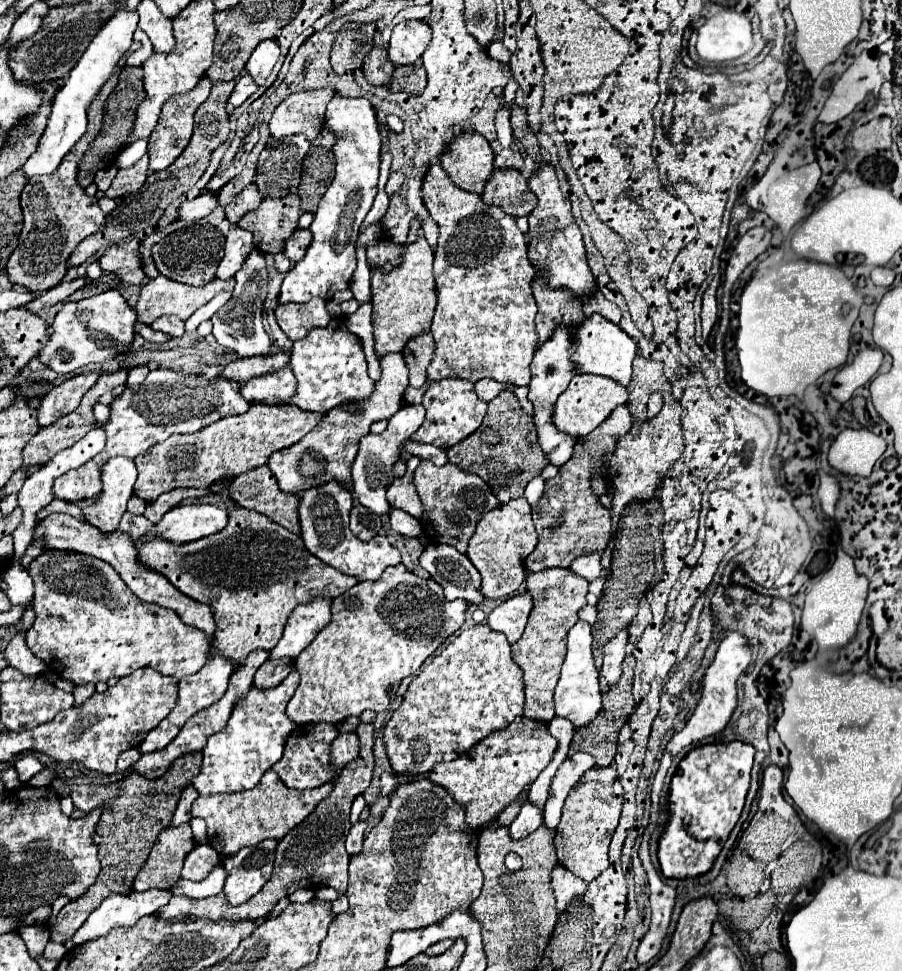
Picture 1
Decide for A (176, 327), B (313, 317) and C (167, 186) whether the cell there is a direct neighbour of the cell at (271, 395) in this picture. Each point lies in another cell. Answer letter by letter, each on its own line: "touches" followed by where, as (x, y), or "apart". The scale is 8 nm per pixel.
A: apart
B: apart
C: apart

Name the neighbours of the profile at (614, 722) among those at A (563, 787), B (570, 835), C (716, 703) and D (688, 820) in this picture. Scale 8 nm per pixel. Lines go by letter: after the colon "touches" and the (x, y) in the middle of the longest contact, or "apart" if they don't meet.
A: touches (591, 755)
B: touches (603, 766)
C: apart
D: apart

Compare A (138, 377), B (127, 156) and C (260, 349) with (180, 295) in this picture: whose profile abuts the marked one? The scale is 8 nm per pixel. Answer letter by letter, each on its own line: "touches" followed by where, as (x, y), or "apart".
A: apart
B: apart
C: touches (234, 285)

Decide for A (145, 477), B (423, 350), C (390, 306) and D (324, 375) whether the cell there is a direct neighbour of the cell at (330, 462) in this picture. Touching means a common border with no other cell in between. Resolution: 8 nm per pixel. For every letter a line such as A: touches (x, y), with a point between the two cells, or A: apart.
A: touches (293, 443)
B: touches (406, 366)
C: touches (390, 353)
D: touches (370, 393)

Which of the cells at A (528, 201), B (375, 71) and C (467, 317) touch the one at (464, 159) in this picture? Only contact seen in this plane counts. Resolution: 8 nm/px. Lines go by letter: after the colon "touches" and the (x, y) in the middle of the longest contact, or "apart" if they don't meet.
A: touches (487, 181)
B: apart
C: touches (458, 185)

